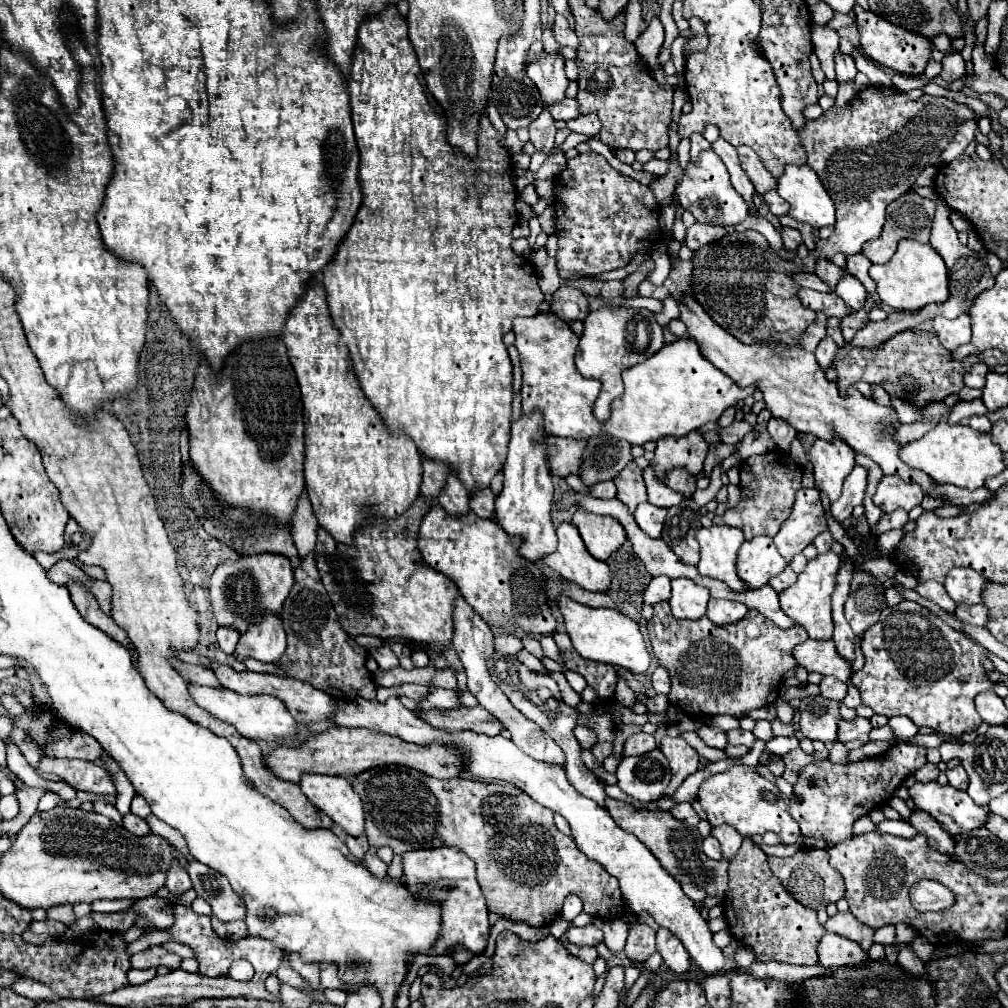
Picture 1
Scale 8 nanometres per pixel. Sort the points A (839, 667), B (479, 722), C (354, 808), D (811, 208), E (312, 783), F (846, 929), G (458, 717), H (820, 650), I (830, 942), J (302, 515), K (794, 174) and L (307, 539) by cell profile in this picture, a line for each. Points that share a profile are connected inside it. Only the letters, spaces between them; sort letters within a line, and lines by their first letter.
A H
B G
C E
D K
F
I
J L

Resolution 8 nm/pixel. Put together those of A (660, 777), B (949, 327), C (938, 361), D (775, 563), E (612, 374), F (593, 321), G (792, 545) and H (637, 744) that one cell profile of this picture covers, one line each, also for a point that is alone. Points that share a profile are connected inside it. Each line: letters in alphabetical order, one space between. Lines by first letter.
A
B
C
D
E F
G
H

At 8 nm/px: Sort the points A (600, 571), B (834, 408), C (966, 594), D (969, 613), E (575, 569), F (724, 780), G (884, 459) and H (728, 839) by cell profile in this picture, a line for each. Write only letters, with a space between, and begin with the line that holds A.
A E
B G
C
D
F
H

